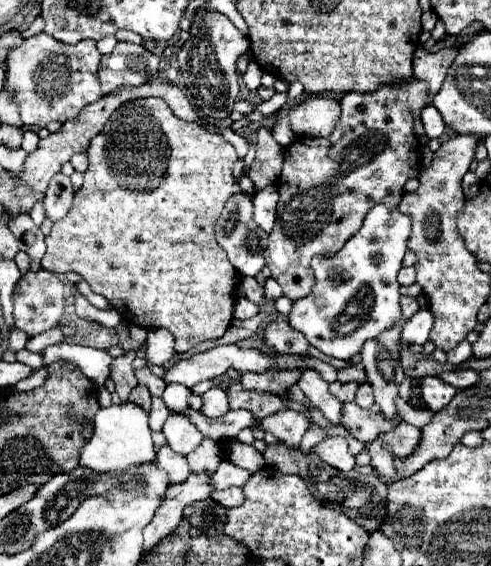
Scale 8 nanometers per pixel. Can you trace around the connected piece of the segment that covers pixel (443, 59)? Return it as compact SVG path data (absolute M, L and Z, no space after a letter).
M422 45L416 49L416 53L414 53L414 77L428 81L432 97L440 89L440 85L442 85L456 55L458 55L456 47L442 47L436 53L426 51Z

